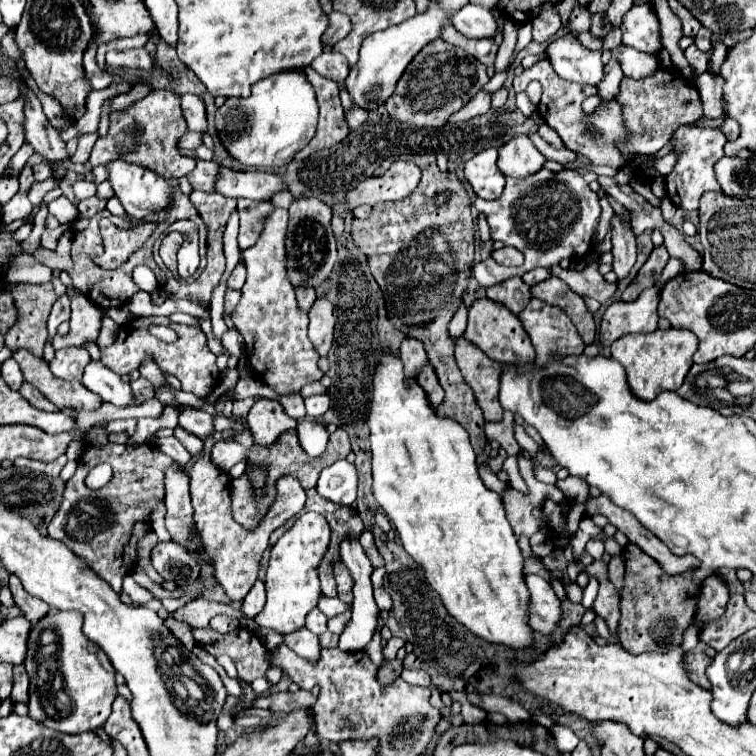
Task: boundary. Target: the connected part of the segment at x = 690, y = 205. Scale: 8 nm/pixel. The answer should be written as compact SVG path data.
M683 125L675 131L673 141L675 141L675 151L679 151L681 155L673 173L663 177L667 185L667 195L677 207L693 211L699 207L699 199L703 193L719 191L713 165L723 157L723 145L727 143L727 139L721 133L721 129L701 129L697 125Z

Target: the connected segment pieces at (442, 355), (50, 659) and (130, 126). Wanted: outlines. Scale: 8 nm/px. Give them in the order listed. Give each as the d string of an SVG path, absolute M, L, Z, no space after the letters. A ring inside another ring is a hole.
M433 153L415 155L413 161L423 173L419 187L401 201L377 203L371 215L357 223L351 237L367 257L371 275L383 291L389 321L405 337L419 339L429 355L429 365L435 367L437 379L445 389L445 401L437 411L439 417L457 421L469 433L475 455L481 455L487 445L483 411L455 363L453 339L447 333L447 325L459 309L471 279L475 249L471 201L455 173L439 171Z
M77 611L47 613L31 627L25 657L31 679L29 715L45 727L69 735L103 727L111 713L111 703L117 697L115 669L109 657L97 643L83 635L81 627L83 617Z
M155 89L145 99L135 101L135 105L127 109L127 113L117 113L117 111L111 113L109 131L105 137L97 139L95 163L91 165L97 167L113 159L121 159L133 165L147 167L167 179L183 177L195 169L195 161L189 157L183 157L177 149L177 141L185 131L187 131L187 123L181 115L179 97L165 89Z

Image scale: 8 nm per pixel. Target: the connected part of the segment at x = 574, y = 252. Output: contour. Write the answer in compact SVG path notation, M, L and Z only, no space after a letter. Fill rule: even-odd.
M541 169L525 179L507 177L503 195L495 201L477 199L475 209L487 217L493 241L511 245L525 255L525 263L511 269L501 269L495 261L477 263L473 267L473 277L485 289L535 267L551 267L561 259L581 259L593 245L593 233L601 215L597 193L593 193L585 179L573 169L565 169L561 173Z

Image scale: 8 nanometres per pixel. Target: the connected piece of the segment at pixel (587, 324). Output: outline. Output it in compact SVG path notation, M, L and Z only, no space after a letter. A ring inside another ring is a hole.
M547 277L539 285L531 287L531 297L537 297L539 301L545 301L547 305L561 307L569 315L569 319L573 321L577 331L581 333L583 343L585 345L593 343L593 339L595 339L593 315L587 311L583 297L579 297L575 291L571 291L571 287L565 281L561 281L559 277Z

